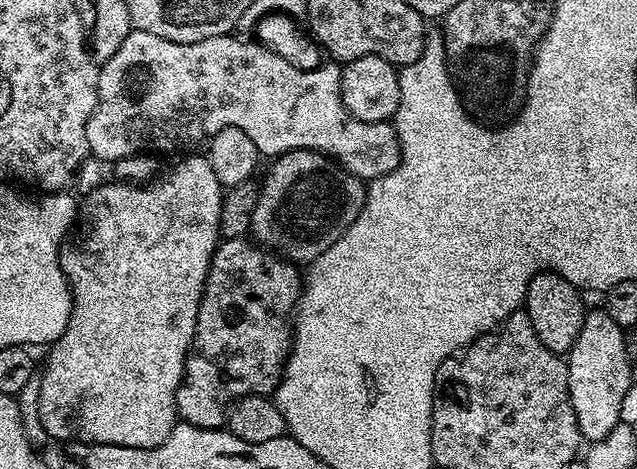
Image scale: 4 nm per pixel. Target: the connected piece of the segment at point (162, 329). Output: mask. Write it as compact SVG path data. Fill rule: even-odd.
M188 155L185 161L180 161L172 170L168 173L168 181L156 181L157 179L149 180L147 183L115 183L116 185L110 186L107 190L104 189L102 193L102 199L104 203L108 203L109 207L115 211L112 219L116 225L114 233L110 239L113 243L113 247L107 249L107 251L100 251L97 255L87 257L86 255L79 258L82 266L79 267L81 276L77 277L75 281L71 283L72 286L72 314L70 315L70 323L66 327L66 331L56 341L53 341L48 353L48 370L45 373L39 374L41 381L41 398L38 399L38 411L41 417L42 427L45 434L49 438L57 437L60 441L68 441L67 443L87 443L89 445L97 445L98 443L114 443L115 445L121 445L122 447L142 447L143 449L153 449L161 445L164 440L170 435L170 431L178 423L176 415L176 392L180 386L180 380L184 378L184 364L188 358L188 351L192 347L192 340L196 334L196 320L198 319L198 311L200 310L200 300L204 294L204 284L208 278L208 272L210 271L210 263L212 262L212 256L216 250L218 242L221 240L220 236L220 208L224 202L225 190L222 188L218 175L214 175L212 170L212 162L208 160L207 156L200 155L200 157L192 157L196 155Z

